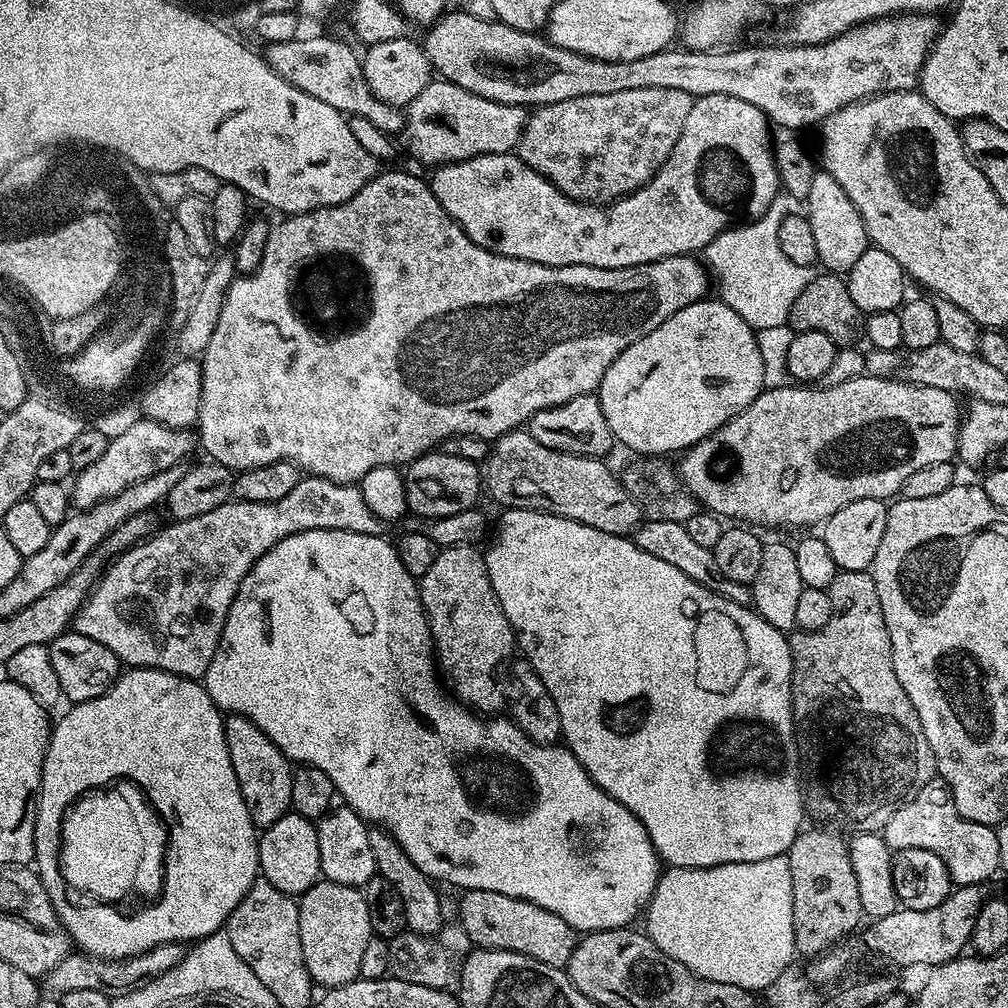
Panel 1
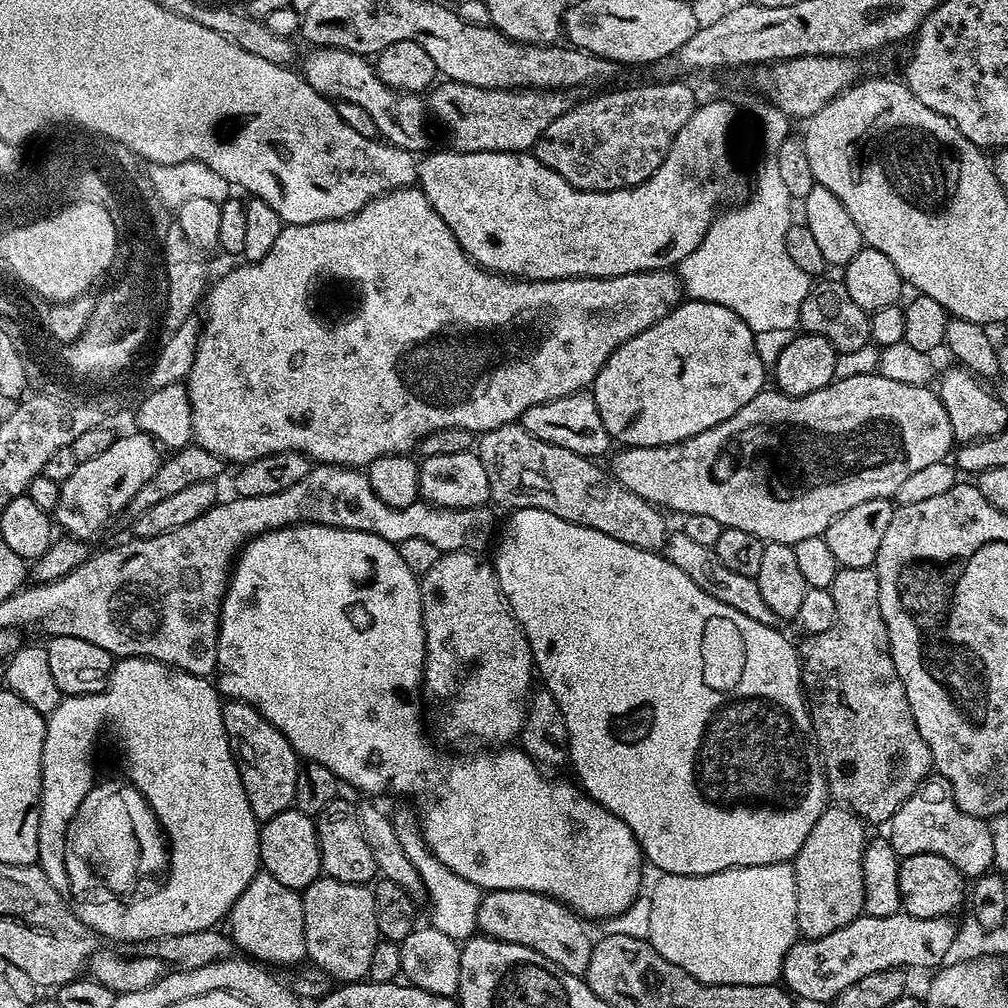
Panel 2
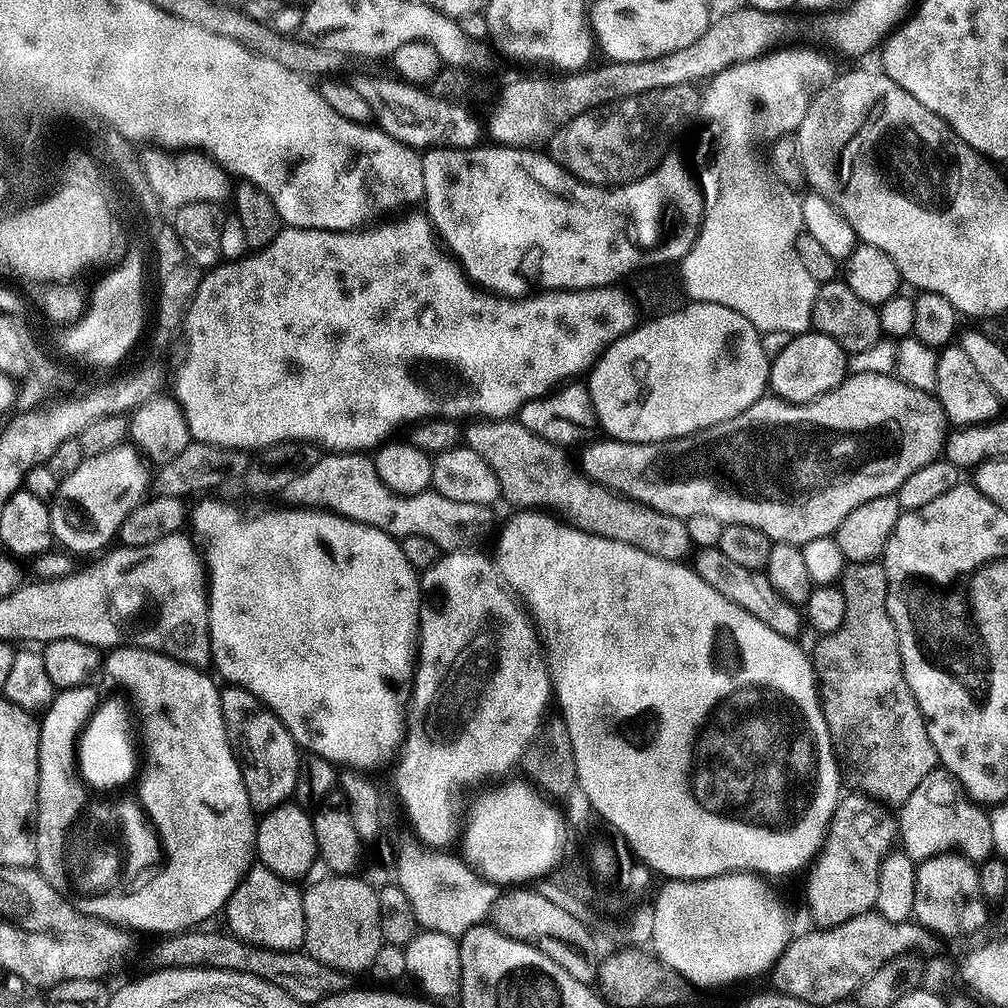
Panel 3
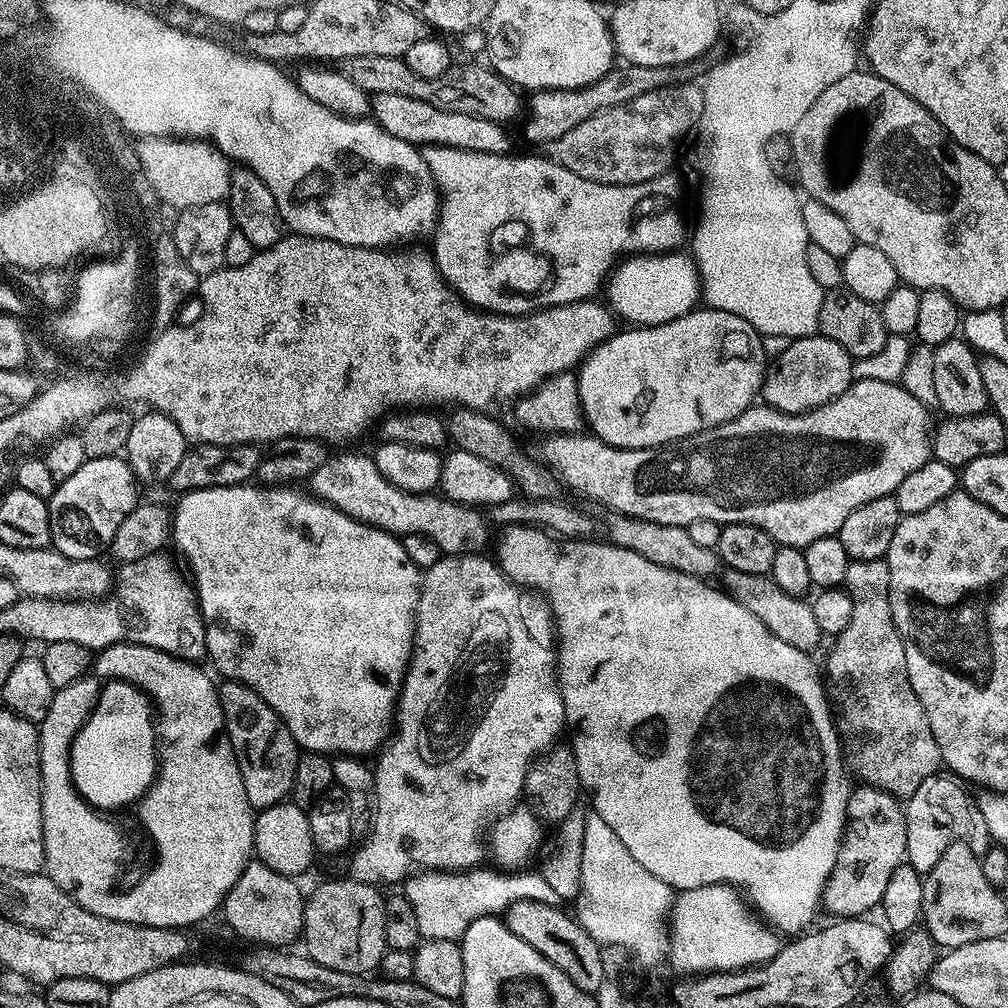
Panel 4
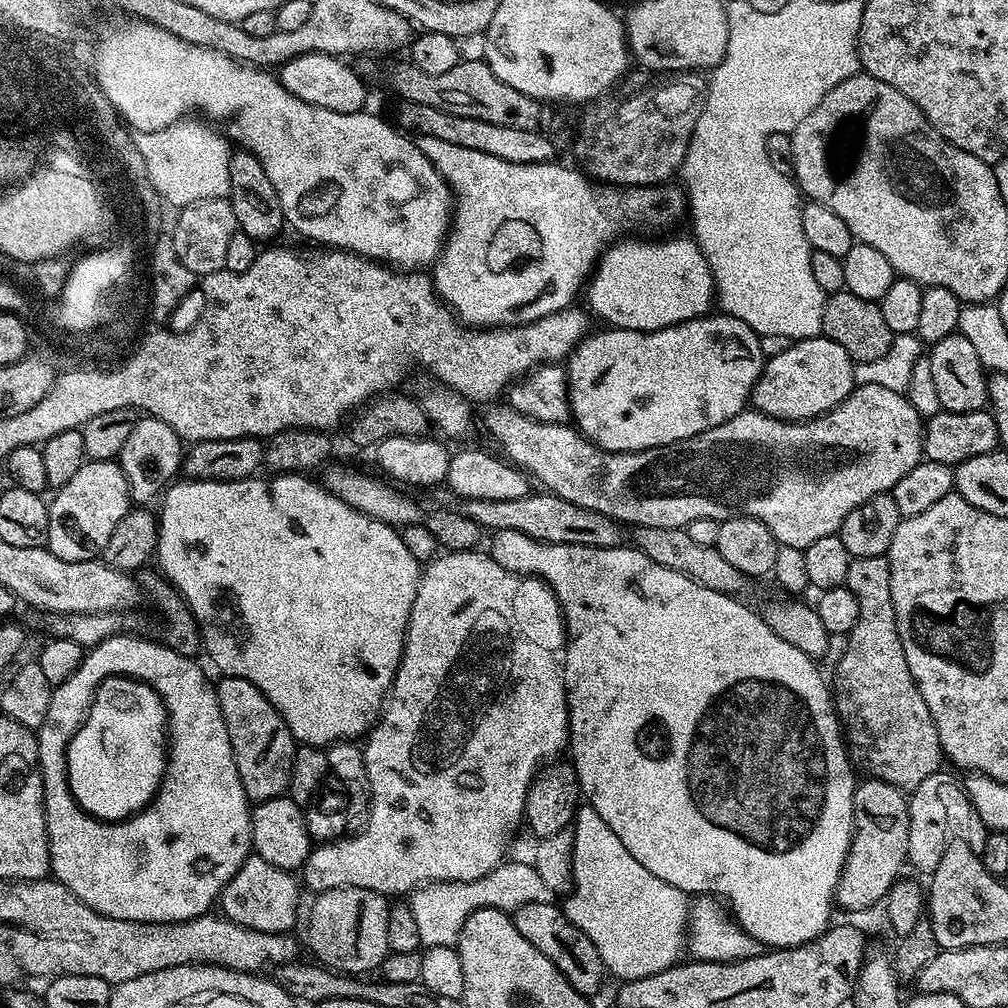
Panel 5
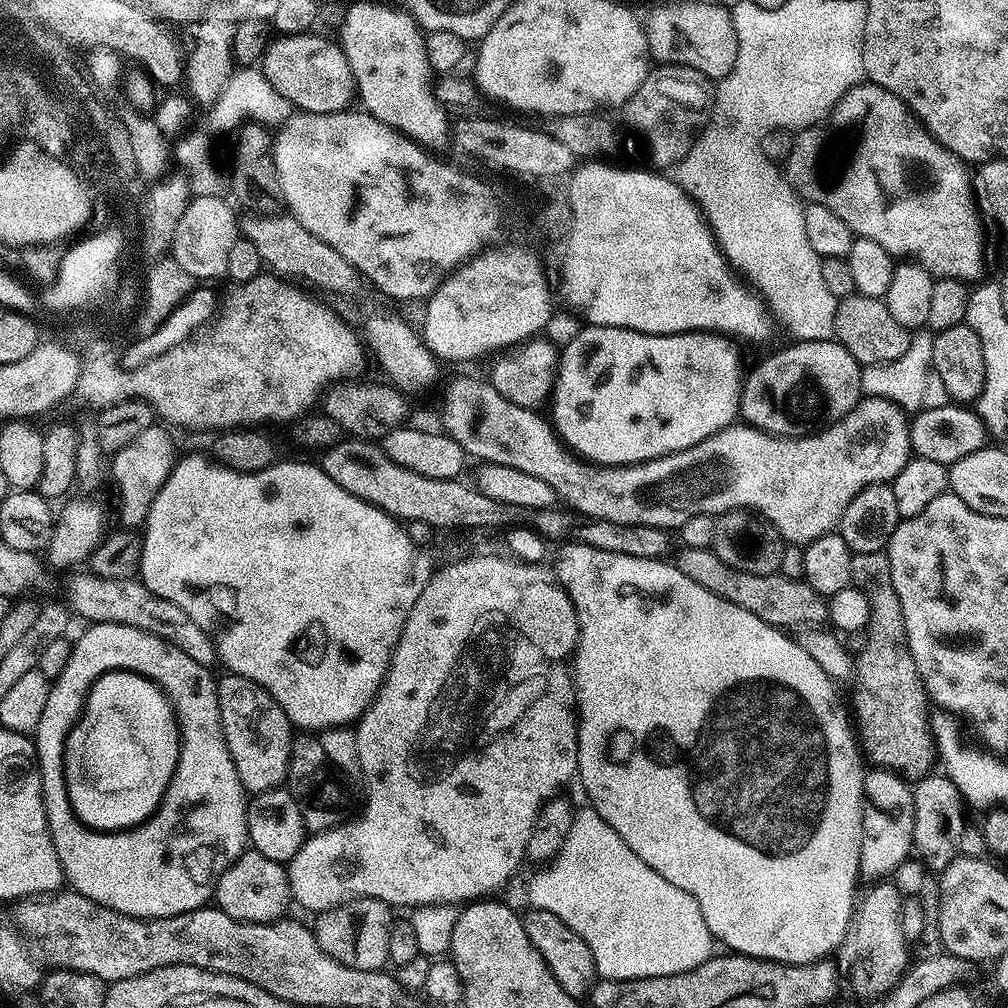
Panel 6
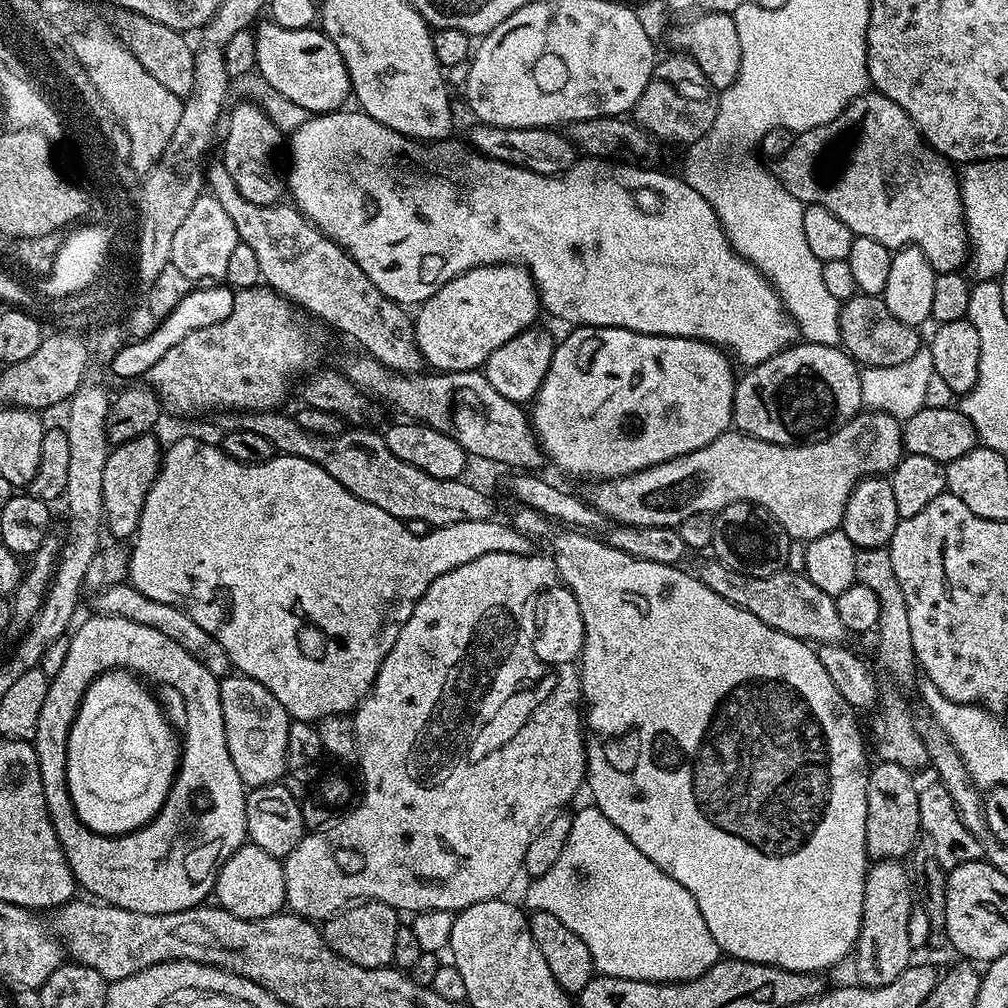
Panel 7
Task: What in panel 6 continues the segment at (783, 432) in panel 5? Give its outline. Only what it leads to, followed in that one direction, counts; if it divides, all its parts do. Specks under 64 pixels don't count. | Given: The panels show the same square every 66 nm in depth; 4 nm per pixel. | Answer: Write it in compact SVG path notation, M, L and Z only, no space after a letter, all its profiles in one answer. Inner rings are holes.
M870 396L855 404L850 414L807 436L775 436L753 428L751 424L737 422L706 438L702 448L710 452L712 460L722 460L722 478L730 478L730 482L748 482L751 511L770 521L785 541L806 546L819 536L829 535L839 525L854 494L866 490L866 486L889 483L902 470L902 466L913 459L909 423L904 409L897 404Z

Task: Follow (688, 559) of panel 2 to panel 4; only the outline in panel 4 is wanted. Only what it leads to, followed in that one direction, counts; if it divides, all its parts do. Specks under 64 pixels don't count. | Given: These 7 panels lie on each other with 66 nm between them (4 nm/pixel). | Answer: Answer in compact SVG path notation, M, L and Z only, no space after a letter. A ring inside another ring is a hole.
M725 567L719 576L723 591L742 606L746 606L746 610L750 610L750 614L754 614L754 618L758 618L758 622L762 622L762 626L770 630L770 634L782 638L782 642L794 646L794 650L815 653L815 648L819 646L820 640L822 641L822 633L818 630L814 610L807 599L786 594L782 586L772 581L771 575L742 574L742 570Z

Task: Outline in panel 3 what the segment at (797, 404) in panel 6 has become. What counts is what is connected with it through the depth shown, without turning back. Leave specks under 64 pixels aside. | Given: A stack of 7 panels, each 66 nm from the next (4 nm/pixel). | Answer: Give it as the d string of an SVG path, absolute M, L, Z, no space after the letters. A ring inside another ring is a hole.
M809 330L801 332L789 339L782 354L771 357L768 370L768 386L771 395L785 400L787 404L808 404L817 400L822 394L837 388L849 375L849 353L844 351L834 338L826 338L826 334Z

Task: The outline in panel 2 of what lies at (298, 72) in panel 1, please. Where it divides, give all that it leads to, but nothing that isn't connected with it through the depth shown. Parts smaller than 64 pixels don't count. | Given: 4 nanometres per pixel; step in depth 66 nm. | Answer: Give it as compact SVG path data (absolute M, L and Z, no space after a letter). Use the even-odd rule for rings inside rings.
M313 47L312 52L304 56L302 75L307 84L318 94L327 96L333 102L345 100L354 102L370 114L376 123L376 131L387 143L396 148L405 148L406 151L416 154L419 148L427 149L428 120L430 112L425 101L414 92L399 92L392 88L376 72L373 61L356 52L347 52L341 48Z

